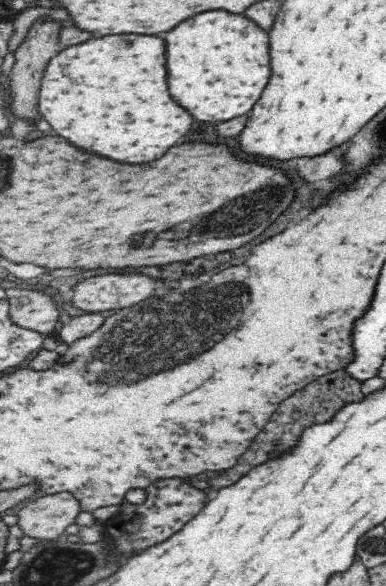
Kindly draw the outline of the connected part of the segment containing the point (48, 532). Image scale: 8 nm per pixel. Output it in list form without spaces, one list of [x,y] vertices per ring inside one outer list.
[[[70,492],[45,494],[40,499],[33,498],[19,511],[18,526],[27,537],[34,537],[39,540],[57,540],[65,536],[65,529],[75,523],[75,519],[81,511],[79,500]]]

